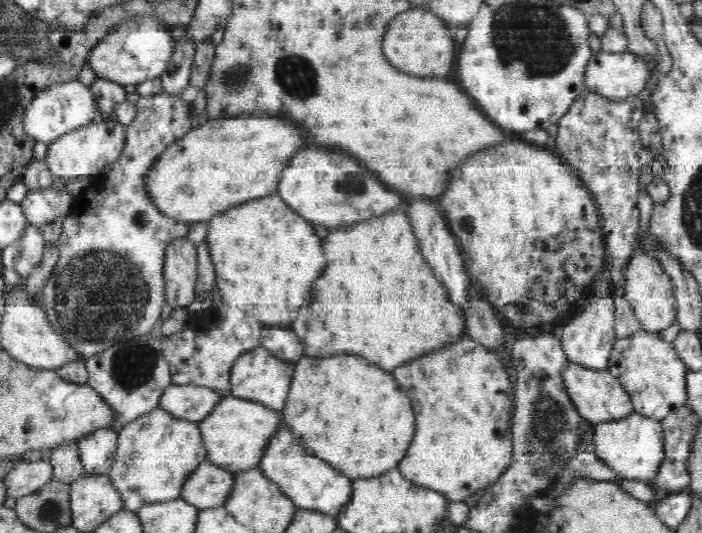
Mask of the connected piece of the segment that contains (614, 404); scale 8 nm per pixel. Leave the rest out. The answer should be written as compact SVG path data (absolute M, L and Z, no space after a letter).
M570 363L564 370L562 377L567 393L570 395L580 417L593 426L630 417L635 413L635 406L632 404L627 390L622 386L619 379L612 376L607 369L589 369L582 365Z

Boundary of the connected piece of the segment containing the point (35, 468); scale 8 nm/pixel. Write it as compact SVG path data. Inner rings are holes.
M47 458L36 462L18 459L14 468L3 478L9 490L7 498L17 499L32 494L52 478L54 478L54 470Z

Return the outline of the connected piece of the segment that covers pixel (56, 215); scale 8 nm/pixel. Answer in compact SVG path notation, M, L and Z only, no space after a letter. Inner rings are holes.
M51 187L32 190L22 200L27 214L27 222L36 228L44 228L56 220L66 218L75 205L74 197L69 190L56 190Z

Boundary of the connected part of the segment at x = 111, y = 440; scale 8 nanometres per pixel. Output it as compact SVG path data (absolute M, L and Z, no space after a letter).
M103 428L95 430L77 441L79 455L88 475L108 475L115 461L119 433Z

